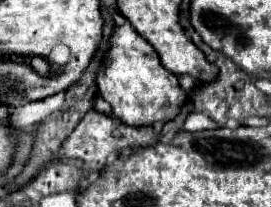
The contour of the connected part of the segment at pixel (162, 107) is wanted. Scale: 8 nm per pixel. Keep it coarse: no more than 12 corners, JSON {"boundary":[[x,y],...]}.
{"boundary":[[128,21],[96,85],[114,117],[166,123],[186,103],[176,75]]}

